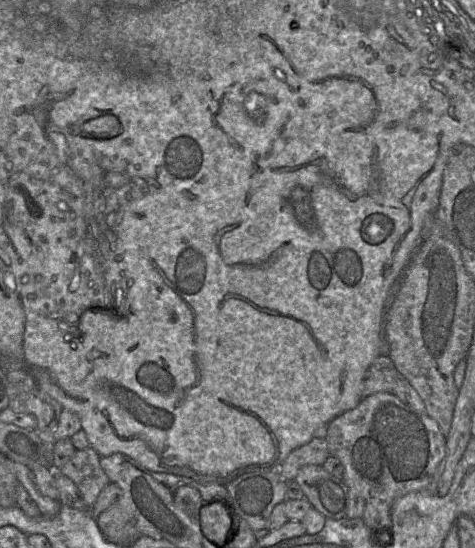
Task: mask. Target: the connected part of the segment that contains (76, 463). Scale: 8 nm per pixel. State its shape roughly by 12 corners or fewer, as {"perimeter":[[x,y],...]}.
{"perimeter":[[92,448],[76,450],[59,474],[91,509],[110,483]]}

